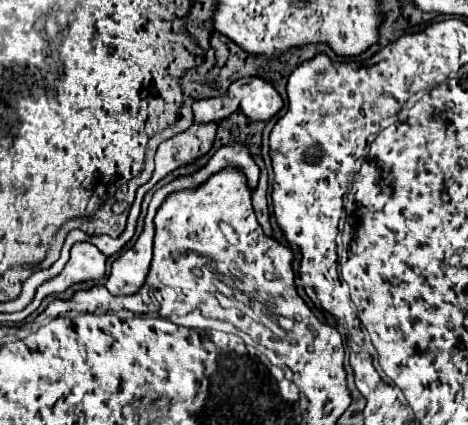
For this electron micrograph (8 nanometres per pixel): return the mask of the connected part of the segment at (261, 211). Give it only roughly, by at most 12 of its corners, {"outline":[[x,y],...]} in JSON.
{"outline":[[267,172],[251,194],[253,210],[263,232],[271,236],[267,208]]}

